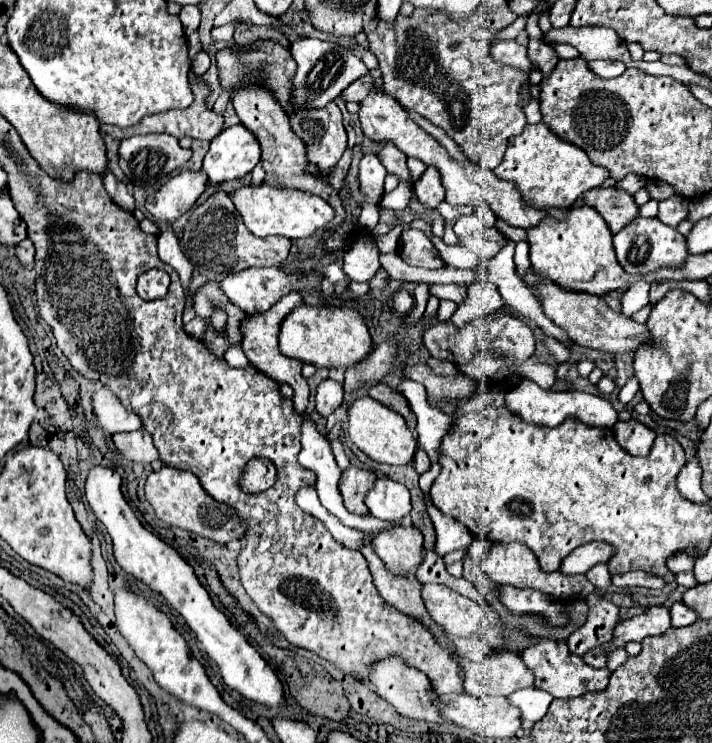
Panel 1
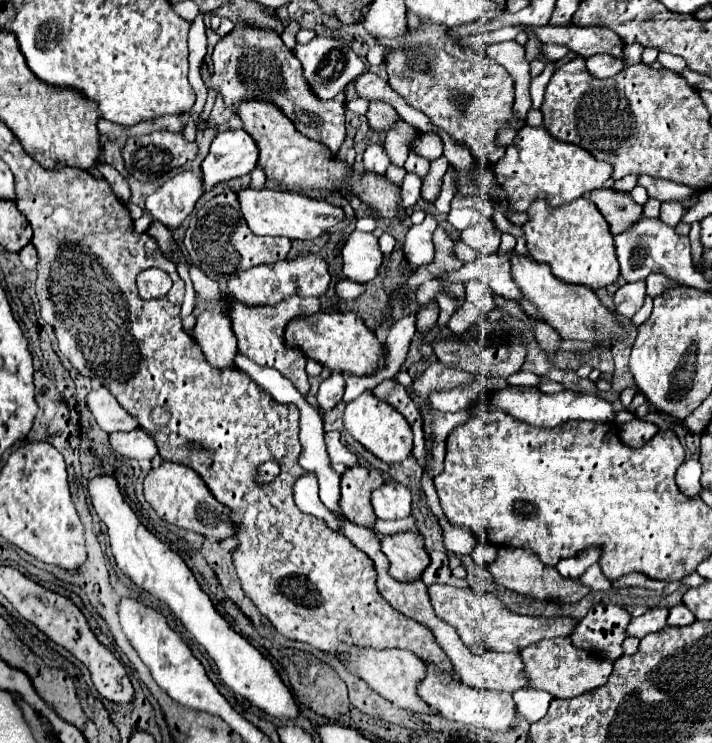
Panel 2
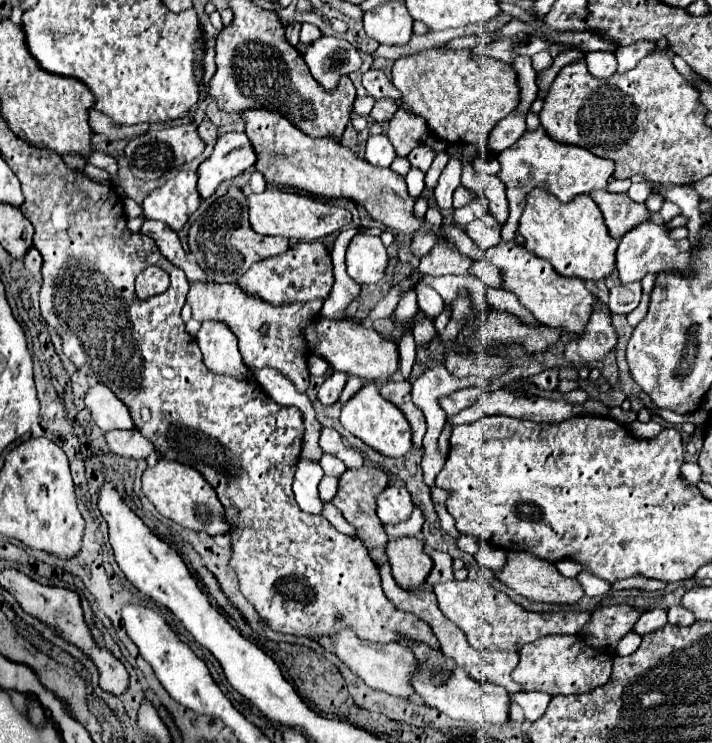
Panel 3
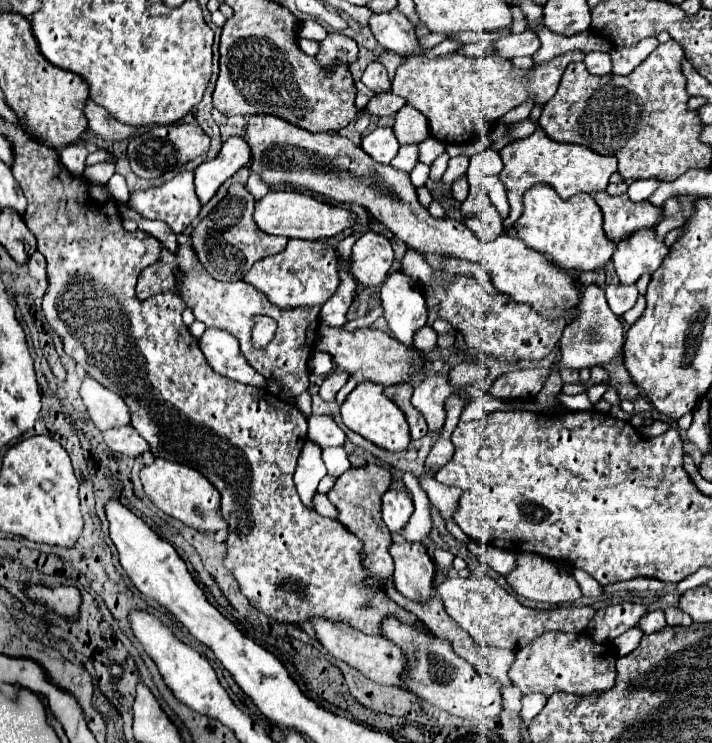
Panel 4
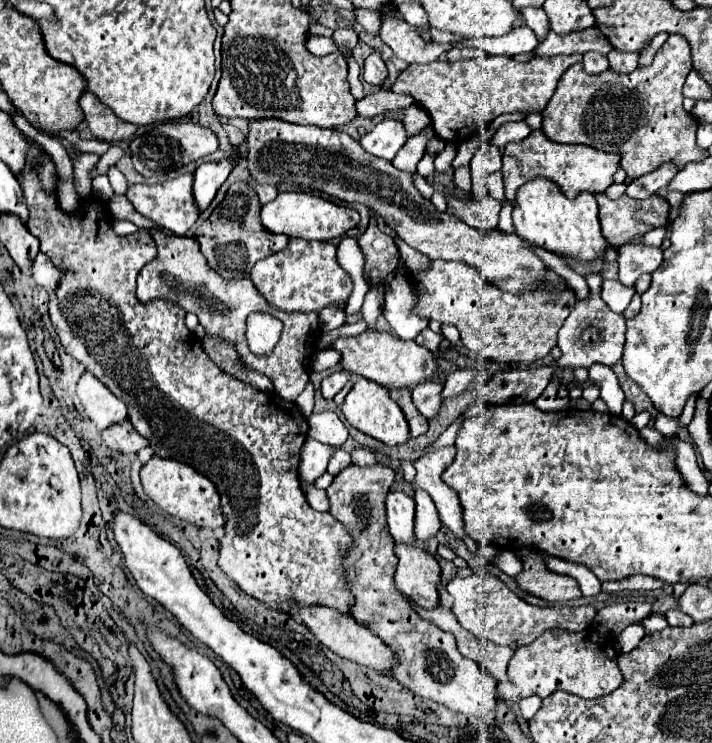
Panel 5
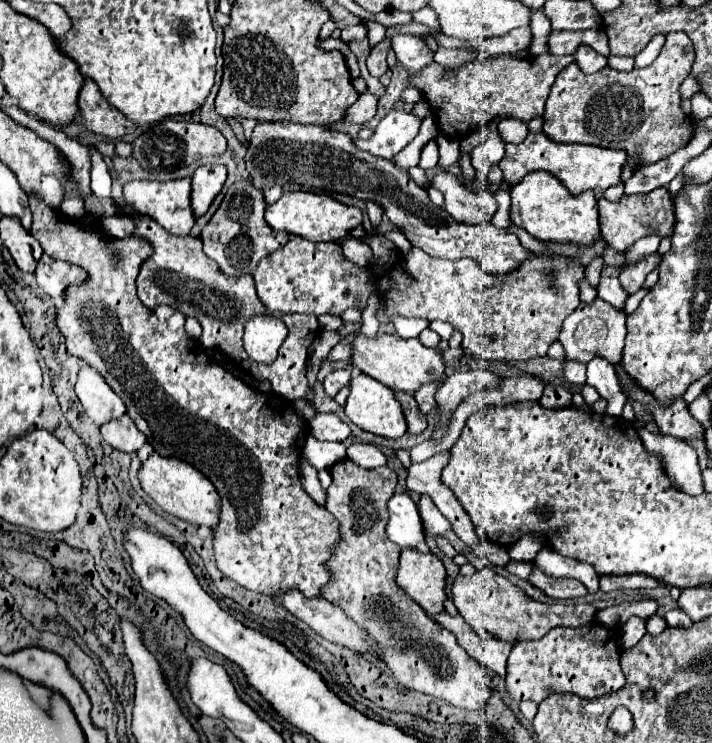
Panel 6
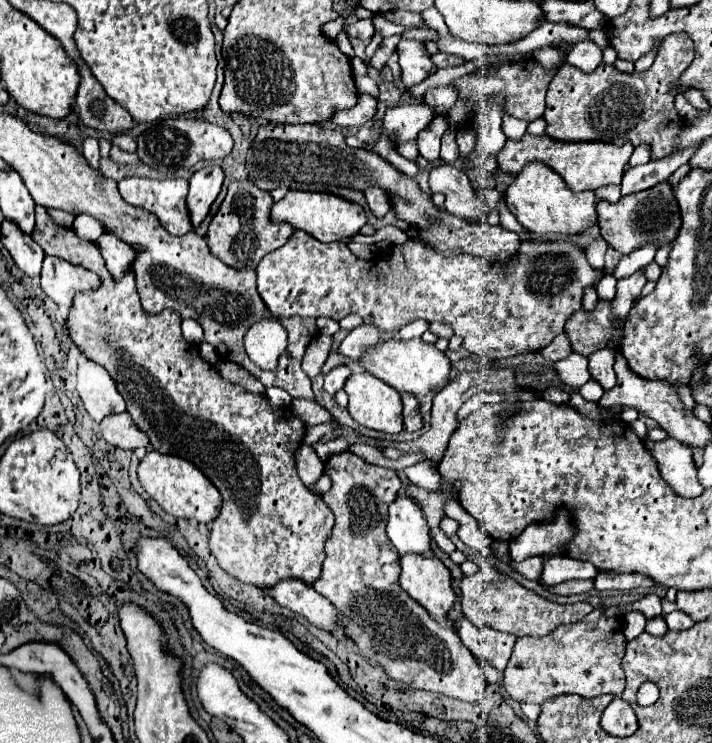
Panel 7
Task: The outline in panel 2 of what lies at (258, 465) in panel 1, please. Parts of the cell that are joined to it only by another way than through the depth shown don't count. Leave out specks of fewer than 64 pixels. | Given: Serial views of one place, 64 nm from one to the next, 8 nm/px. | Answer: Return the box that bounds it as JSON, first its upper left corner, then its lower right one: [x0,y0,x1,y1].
[256,462,278,484]

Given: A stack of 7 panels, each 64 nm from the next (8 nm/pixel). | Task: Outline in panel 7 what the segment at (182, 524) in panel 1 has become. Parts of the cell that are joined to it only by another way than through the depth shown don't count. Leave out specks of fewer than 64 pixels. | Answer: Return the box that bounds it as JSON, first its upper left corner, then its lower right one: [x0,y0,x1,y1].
[138,450,222,524]

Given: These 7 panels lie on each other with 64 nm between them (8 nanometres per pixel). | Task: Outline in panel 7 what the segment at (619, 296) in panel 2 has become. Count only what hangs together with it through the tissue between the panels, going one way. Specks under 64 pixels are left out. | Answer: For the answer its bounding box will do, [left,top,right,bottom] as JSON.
[596,274,616,300]

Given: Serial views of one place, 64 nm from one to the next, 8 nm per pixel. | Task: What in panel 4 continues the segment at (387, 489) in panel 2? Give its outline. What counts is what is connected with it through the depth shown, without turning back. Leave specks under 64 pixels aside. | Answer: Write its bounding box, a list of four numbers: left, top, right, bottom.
[382,488,414,534]

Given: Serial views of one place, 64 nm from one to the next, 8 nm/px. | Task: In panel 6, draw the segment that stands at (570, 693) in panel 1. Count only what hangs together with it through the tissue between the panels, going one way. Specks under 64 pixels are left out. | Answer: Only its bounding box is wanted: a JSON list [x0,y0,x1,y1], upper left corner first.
[506,622,624,702]

